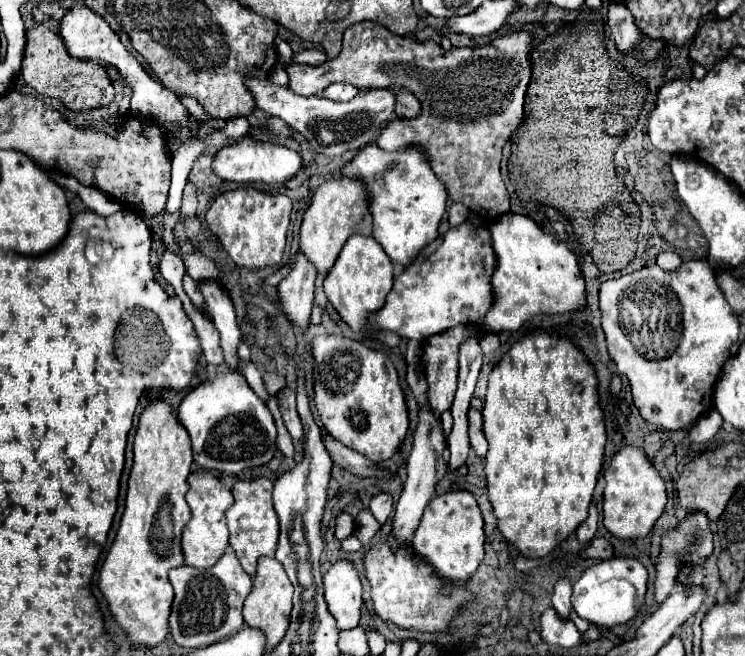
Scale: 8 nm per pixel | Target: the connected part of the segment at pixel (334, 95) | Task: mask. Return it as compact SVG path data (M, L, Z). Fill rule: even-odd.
M330 84L330 86L324 90L324 96L326 96L328 100L334 100L334 102L348 102L348 100L352 100L356 94L358 94L358 88L352 86L352 84Z

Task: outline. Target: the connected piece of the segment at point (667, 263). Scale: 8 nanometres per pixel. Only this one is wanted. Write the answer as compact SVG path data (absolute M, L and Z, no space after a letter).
M662 252L660 256L658 256L658 260L656 260L656 264L660 266L660 268L664 268L664 270L676 270L676 268L680 268L680 256L678 254L674 254L674 252Z

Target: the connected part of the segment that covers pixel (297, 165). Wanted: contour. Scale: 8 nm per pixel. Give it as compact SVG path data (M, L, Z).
M242 138L236 144L224 146L212 162L214 172L218 178L226 182L236 182L236 184L282 184L288 182L296 176L298 170L302 170L302 156L282 144L274 142L262 142L254 138Z

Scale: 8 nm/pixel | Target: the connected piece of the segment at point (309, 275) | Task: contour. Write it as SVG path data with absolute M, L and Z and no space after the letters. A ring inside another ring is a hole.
M298 250L294 270L278 284L278 290L282 294L286 316L290 316L290 320L298 322L300 326L306 326L310 320L314 302L314 280L316 268L312 268L312 262L304 256L304 252Z

